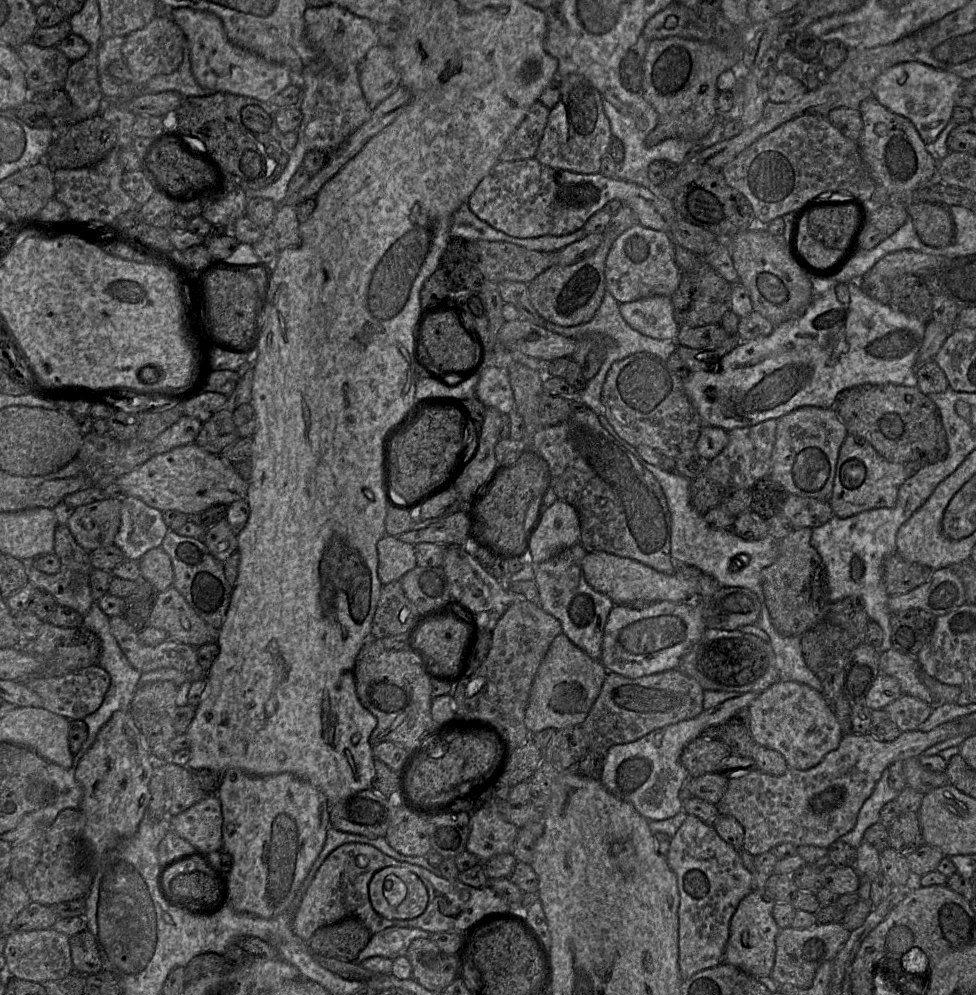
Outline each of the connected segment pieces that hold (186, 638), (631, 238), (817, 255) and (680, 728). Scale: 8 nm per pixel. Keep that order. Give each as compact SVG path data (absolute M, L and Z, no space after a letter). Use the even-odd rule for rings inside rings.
M174 587L158 593L149 625L166 631L169 640L195 647L218 640L219 630L201 619Z
M636 223L613 243L605 264L606 290L621 304L651 296L671 297L679 287L682 271L675 260L670 234Z
M807 215L799 224L797 246L805 259L816 267L830 266L842 256L840 249L827 248L814 239L809 232Z
M760 692L743 693L711 709L703 710L694 718L655 729L633 742L611 746L607 750L600 781L613 795L632 804L647 820L664 820L673 817L683 810L683 803L679 797L679 792L690 778L687 769L680 761L680 756L685 746L699 737L704 729L712 725L722 725L728 722L739 710L748 708L759 693Z

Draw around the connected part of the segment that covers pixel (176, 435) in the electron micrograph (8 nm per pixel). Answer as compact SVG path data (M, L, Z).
M182 416L151 442L151 455L166 453L187 444L195 444L202 424L195 418Z

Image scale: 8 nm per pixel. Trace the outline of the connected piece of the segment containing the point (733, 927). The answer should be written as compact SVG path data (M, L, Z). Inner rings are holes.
M756 887L739 903L731 918L729 939L723 962L734 965L754 977L770 976L776 953L776 937L780 931L773 917L774 899L762 887Z

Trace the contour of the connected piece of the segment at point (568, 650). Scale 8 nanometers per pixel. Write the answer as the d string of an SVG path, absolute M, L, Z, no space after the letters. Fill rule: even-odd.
M564 633L557 635L533 680L525 711L525 725L528 730L530 732L538 732L546 728L559 730L580 725L600 694L607 672L609 671L600 660L589 657Z

